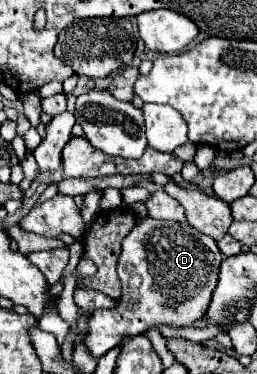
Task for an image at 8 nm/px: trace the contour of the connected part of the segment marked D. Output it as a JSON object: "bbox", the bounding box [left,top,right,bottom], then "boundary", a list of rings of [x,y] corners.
{"bbox":[87,219,223,357],"boundary":[[[141,219],[123,239],[117,273],[123,283],[121,303],[111,310],[98,309],[91,319],[87,349],[101,357],[123,343],[123,337],[139,335],[151,325],[189,327],[203,317],[217,283],[223,253],[215,239],[195,231],[189,223]]]}

